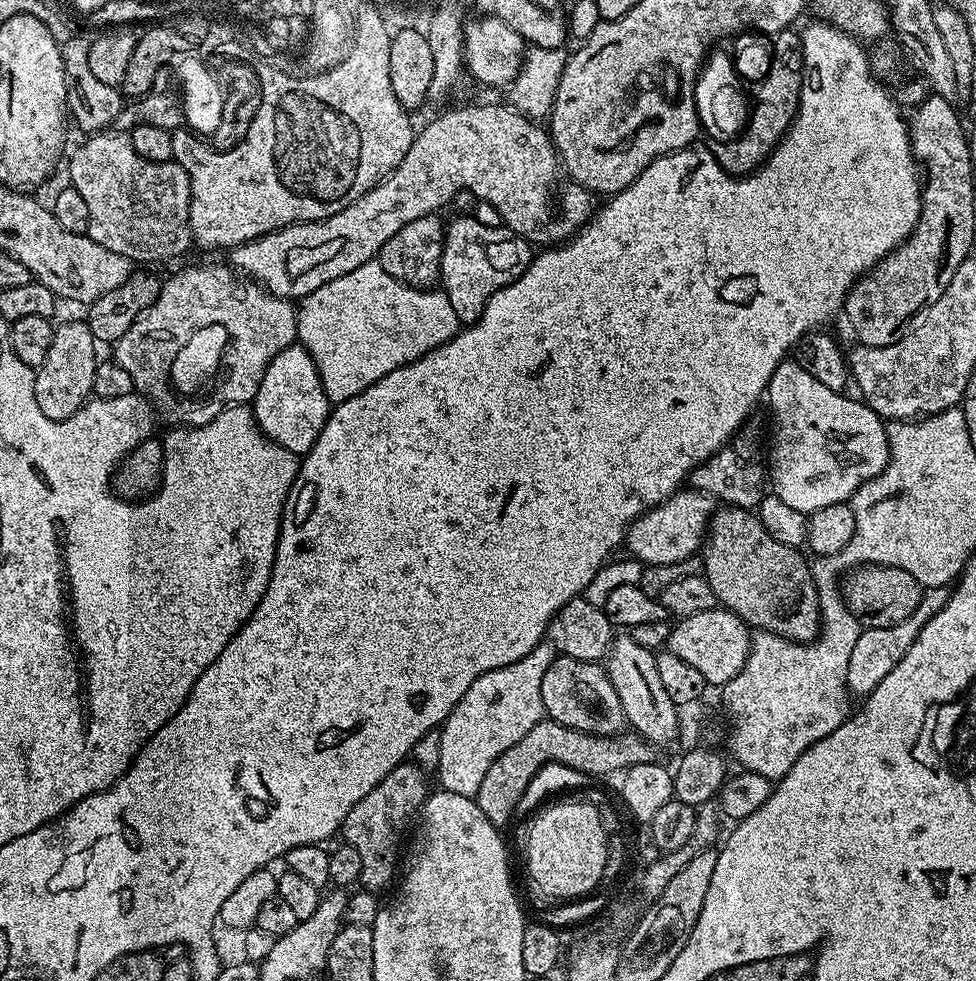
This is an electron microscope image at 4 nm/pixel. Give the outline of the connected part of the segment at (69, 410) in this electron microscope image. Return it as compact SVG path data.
M83 319L55 325L46 362L35 369L34 398L38 402L38 410L42 410L46 418L68 420L93 395L94 374L98 363L96 348L98 349L98 341L92 337L92 331Z

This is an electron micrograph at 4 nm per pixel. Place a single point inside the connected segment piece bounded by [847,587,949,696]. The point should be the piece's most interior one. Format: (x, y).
(878, 649)

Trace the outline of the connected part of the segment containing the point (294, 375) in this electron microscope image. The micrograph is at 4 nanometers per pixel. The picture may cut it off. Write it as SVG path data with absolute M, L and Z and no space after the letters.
M299 344L276 354L266 368L258 394L252 401L253 416L261 432L274 444L282 445L297 456L314 446L322 426L326 426L330 405L312 356Z

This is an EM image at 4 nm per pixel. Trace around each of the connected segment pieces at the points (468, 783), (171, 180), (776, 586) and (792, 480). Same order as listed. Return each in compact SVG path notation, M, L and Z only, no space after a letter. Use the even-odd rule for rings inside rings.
M545 638L526 654L526 658L518 658L518 662L510 662L510 666L482 674L474 686L462 694L458 706L454 706L439 731L436 772L440 775L439 787L443 791L475 798L490 766L494 766L514 742L522 742L527 732L545 719L542 677L546 670L550 670L557 655L552 641Z
M105 130L99 134L92 134L87 137L88 140L81 148L76 148L67 157L68 160L68 176L71 187L78 190L78 194L82 194L82 199L86 201L86 207L90 214L90 226L86 235L94 242L98 242L98 246L106 246L106 250L114 250L114 254L122 254L126 258L130 258L133 262L140 260L172 260L175 256L180 256L188 247L193 247L194 241L192 231L188 223L190 222L190 178L186 174L186 170L181 164L169 162L159 164L158 162L150 162L146 158L142 158L142 154L138 154L138 150L134 150L131 135L125 134L123 131Z
M731 506L717 507L712 513L712 520L708 523L708 535L702 545L702 559L704 561L703 575L710 582L710 590L714 590L717 605L728 608L734 614L738 614L738 618L742 618L749 629L773 632L779 636L786 637L788 640L797 640L799 644L809 643L819 637L820 599L818 598L816 583L812 577L812 566L809 557L803 551L791 548L790 546L782 546L782 542L778 542L778 538L774 538L774 534L770 534L770 530L766 530L766 526L762 526L760 517L755 511L746 508L733 508Z
M790 358L780 363L771 376L766 400L770 402L776 428L774 442L770 444L770 486L773 495L781 498L786 506L811 514L824 506L847 503L861 485L885 468L889 460L889 444L883 417L861 399L847 396L827 389L818 378L811 377L800 363Z

